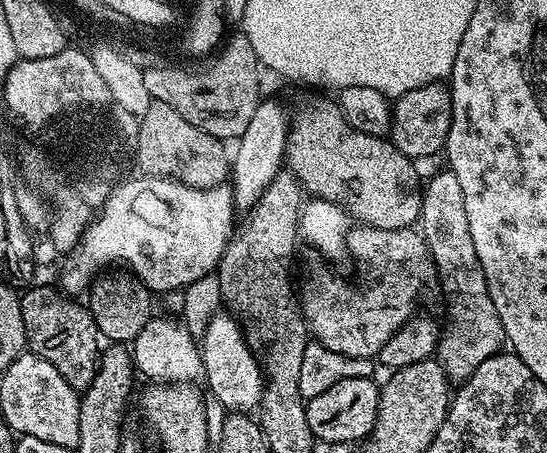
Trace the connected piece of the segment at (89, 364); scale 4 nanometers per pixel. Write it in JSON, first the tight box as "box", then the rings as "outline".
{"box":[20,285,102,390],"outline":[[[35,285],[28,287],[33,289],[25,288],[25,293],[20,297],[27,348],[46,359],[46,363],[54,363],[54,367],[58,367],[58,375],[62,375],[62,379],[66,379],[72,389],[86,390],[94,379],[102,352],[102,341],[96,332],[92,312],[81,302],[79,305],[76,302],[79,300],[69,299],[59,288]]]}

